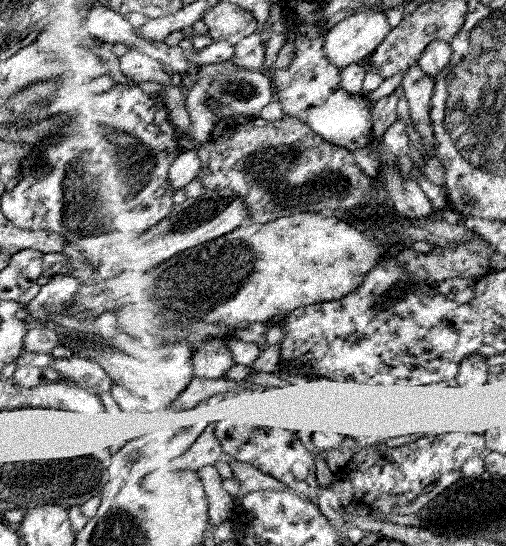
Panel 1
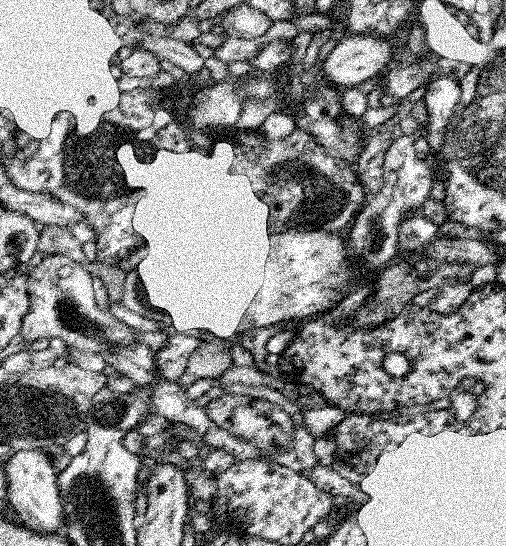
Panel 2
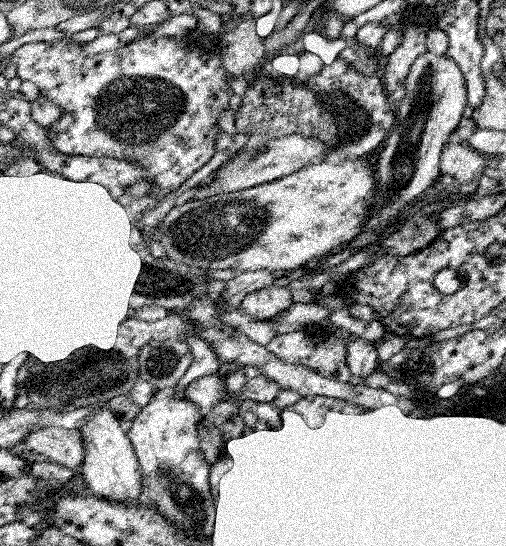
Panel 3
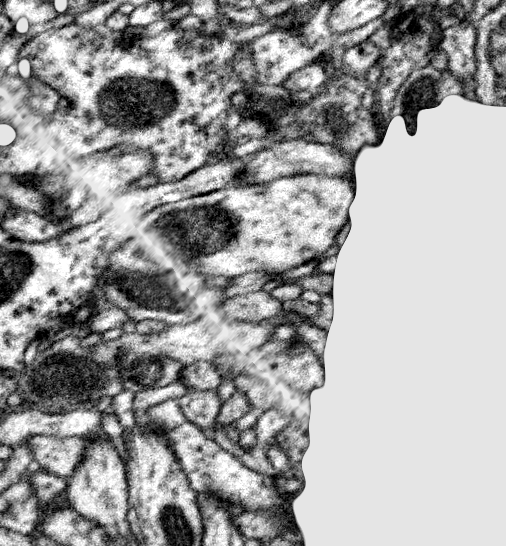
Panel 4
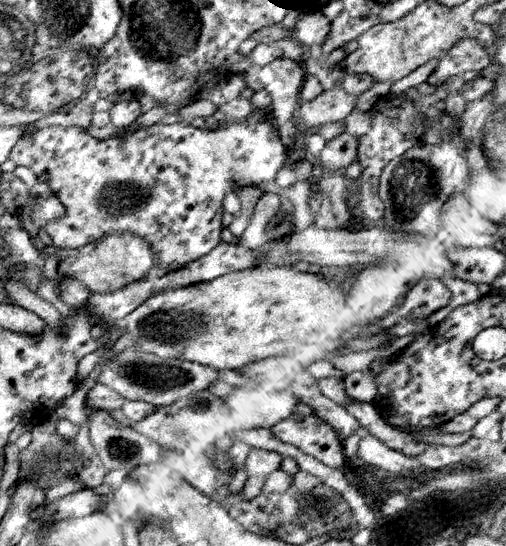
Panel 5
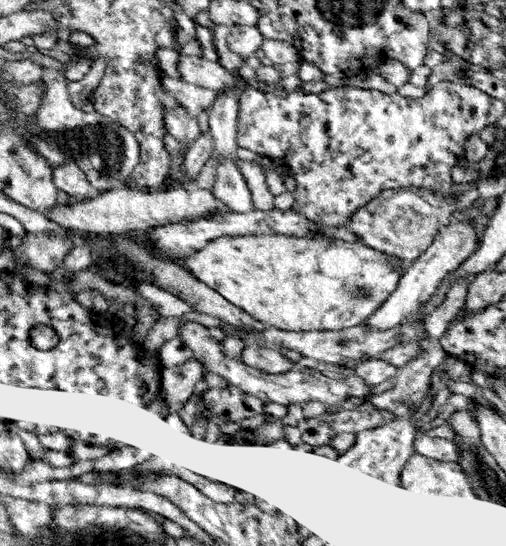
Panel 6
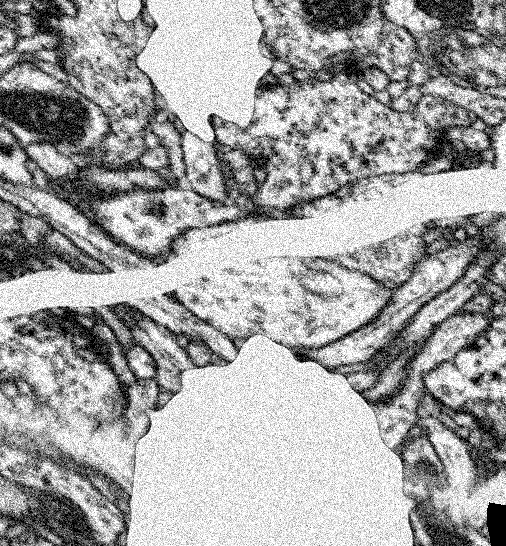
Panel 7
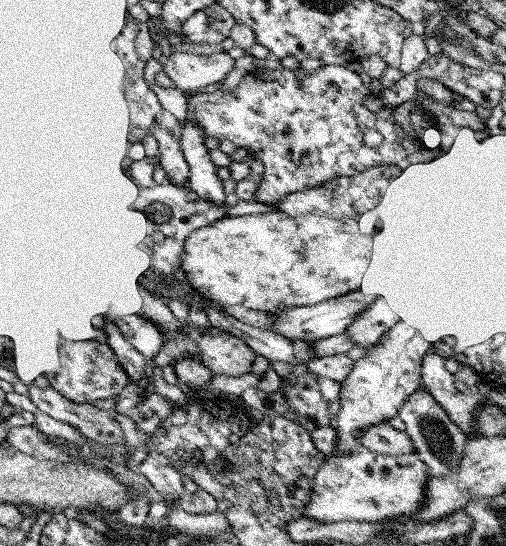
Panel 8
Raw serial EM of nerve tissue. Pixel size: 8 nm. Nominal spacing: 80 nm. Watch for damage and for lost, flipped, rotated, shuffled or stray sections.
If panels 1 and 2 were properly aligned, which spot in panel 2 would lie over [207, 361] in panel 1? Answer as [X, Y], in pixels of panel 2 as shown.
[195, 356]

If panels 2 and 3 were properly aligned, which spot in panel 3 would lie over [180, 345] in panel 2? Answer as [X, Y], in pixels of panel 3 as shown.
[229, 287]

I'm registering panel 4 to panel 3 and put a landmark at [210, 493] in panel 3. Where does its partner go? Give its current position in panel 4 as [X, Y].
[192, 509]

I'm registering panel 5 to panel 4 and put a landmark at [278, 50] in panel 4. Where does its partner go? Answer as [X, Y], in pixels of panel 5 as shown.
[262, 141]

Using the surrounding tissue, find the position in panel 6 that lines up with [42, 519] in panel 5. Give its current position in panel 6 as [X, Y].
[484, 465]

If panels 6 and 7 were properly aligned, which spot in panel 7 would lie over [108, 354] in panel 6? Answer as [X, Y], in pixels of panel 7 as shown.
[81, 356]

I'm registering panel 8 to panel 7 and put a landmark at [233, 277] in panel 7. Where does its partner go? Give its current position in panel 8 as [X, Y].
[230, 246]

